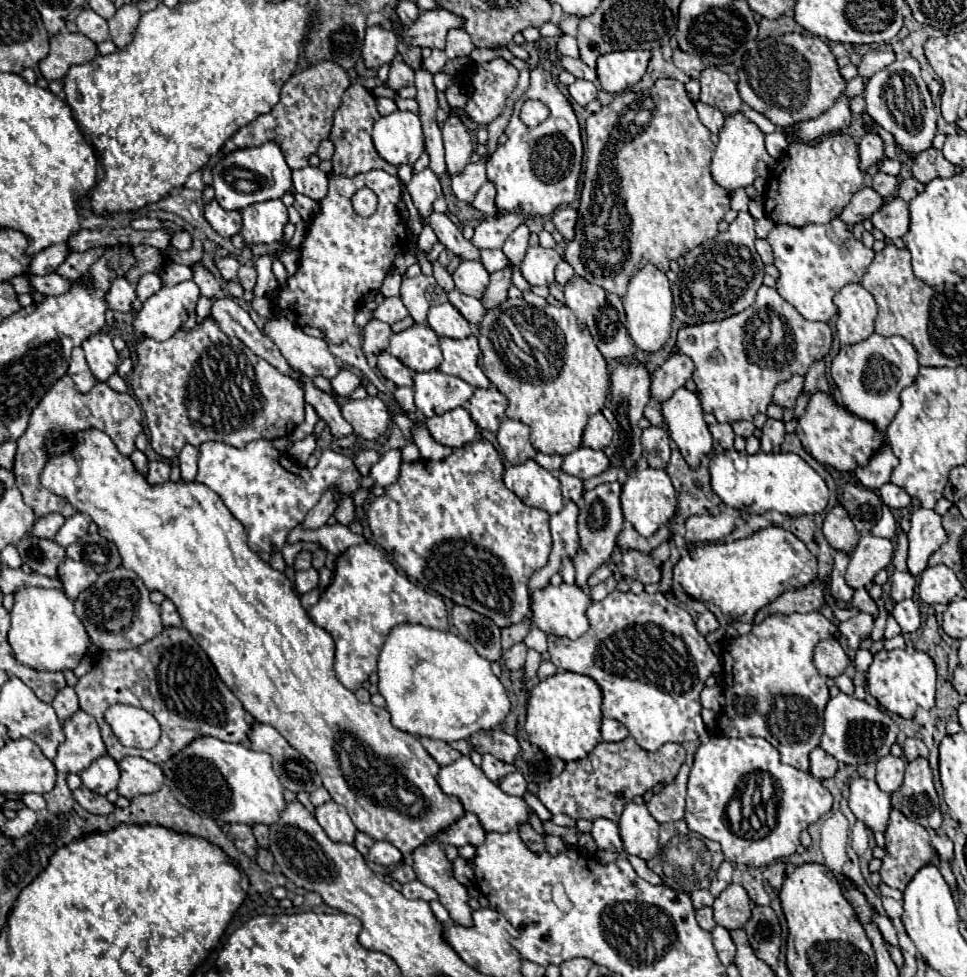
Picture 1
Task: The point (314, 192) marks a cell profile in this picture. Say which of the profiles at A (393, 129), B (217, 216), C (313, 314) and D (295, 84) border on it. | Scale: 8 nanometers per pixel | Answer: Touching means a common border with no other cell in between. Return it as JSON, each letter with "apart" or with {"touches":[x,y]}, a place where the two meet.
{"A":"apart","B":"apart","C":{"touches":[327,189]},"D":{"touches":[300,168]}}

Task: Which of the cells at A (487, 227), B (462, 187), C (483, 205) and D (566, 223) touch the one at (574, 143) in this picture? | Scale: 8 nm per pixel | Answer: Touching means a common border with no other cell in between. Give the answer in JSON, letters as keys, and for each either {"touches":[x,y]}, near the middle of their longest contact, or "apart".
{"A":{"touches":[516,212]},"B":{"touches":[486,168]},"C":{"touches":[495,195]},"D":{"touches":[557,207]}}

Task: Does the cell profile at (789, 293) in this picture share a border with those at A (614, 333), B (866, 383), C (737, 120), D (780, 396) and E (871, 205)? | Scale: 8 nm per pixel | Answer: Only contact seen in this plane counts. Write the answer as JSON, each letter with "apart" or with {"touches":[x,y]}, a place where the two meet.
{"A":"apart","B":"apart","C":"apart","D":"apart","E":{"touches":[845,224]}}

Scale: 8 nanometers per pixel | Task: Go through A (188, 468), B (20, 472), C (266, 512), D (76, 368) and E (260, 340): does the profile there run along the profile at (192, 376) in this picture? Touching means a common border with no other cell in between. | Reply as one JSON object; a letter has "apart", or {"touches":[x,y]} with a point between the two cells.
{"A":{"touches":[182,449]},"B":{"touches":[139,406]},"C":{"touches":[230,444]},"D":"apart","E":{"touches":[252,350]}}

